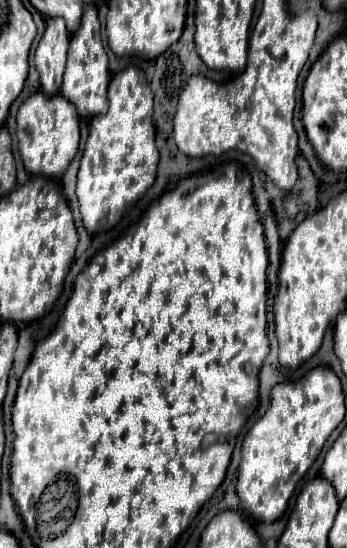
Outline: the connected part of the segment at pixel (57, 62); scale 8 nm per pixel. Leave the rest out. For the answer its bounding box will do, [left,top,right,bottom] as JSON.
[36,18,70,96]

